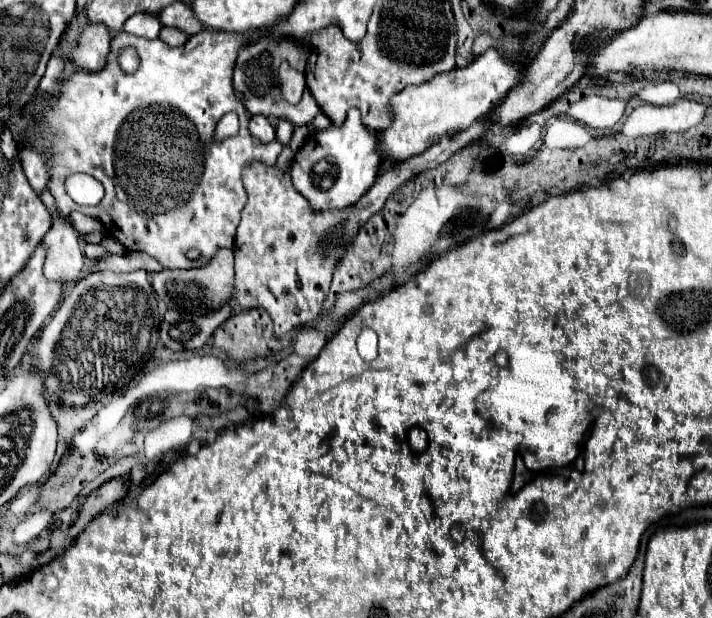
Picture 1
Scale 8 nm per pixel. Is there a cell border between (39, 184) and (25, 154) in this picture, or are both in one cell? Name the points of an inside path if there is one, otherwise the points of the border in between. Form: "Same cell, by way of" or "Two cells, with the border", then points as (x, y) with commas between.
Same cell, by way of (42, 176)

